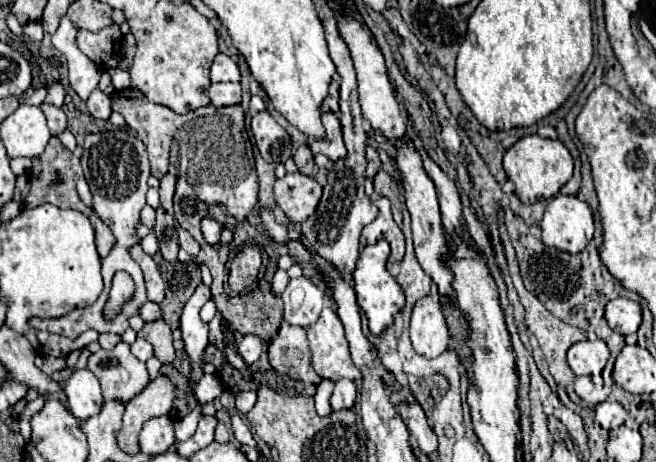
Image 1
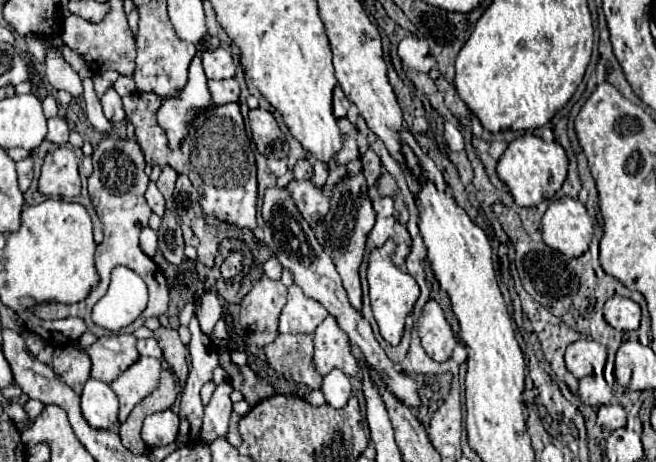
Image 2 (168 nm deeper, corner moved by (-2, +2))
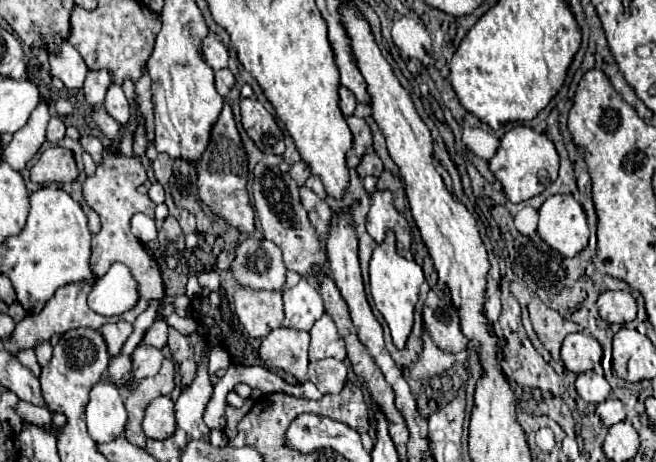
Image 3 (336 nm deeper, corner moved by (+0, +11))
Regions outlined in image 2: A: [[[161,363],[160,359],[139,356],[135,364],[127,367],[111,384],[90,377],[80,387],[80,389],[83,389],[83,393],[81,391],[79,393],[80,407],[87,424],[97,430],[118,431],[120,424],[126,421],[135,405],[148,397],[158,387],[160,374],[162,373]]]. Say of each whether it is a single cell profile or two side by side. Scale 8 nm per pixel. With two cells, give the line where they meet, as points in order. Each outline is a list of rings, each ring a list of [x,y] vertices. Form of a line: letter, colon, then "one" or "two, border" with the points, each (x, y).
A: two, border (110, 384), (110, 388), (117, 397), (119, 406), (118, 421), (120, 423)

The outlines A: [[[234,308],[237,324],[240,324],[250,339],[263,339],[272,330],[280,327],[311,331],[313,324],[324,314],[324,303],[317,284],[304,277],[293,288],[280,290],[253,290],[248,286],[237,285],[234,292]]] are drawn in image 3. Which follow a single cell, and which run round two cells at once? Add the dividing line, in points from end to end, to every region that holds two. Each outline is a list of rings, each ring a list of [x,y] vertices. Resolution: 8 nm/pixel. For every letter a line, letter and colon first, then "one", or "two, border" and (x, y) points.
A: two, border (282, 291), (283, 309), (282, 326)

